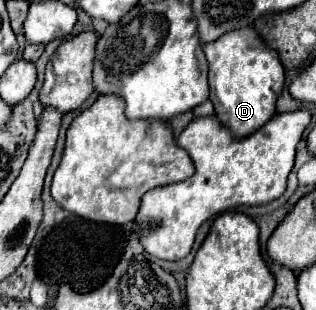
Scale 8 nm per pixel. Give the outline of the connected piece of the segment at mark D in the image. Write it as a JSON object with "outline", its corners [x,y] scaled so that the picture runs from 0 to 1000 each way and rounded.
{"outline":[[[759,90],[759,103],[722,103],[722,116],[703,116],[696,129],[652,142],[646,174],[652,174],[658,213],[665,213],[665,232],[658,232],[665,329],[677,335],[684,381],[696,387],[703,406],[728,413],[728,426],[747,445],[791,439],[873,368],[873,323],[899,284],[899,219],[886,206],[880,168],[842,155],[842,142],[810,116],[810,103],[797,90]]]}

